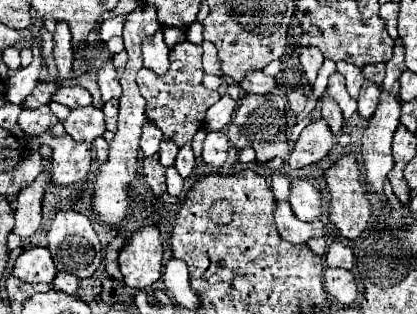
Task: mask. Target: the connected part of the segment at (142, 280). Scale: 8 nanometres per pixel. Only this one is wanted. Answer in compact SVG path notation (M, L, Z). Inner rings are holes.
M156 223L140 229L118 257L126 287L146 289L160 279L162 271L162 243Z

